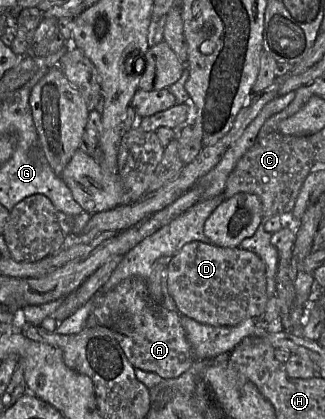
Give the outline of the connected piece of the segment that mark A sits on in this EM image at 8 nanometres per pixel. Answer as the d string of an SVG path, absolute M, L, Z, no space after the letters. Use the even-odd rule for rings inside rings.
M129 277L93 298L93 309L86 328L102 328L114 338L135 369L156 373L164 380L176 379L189 370L195 361L180 315L151 298L146 280Z

